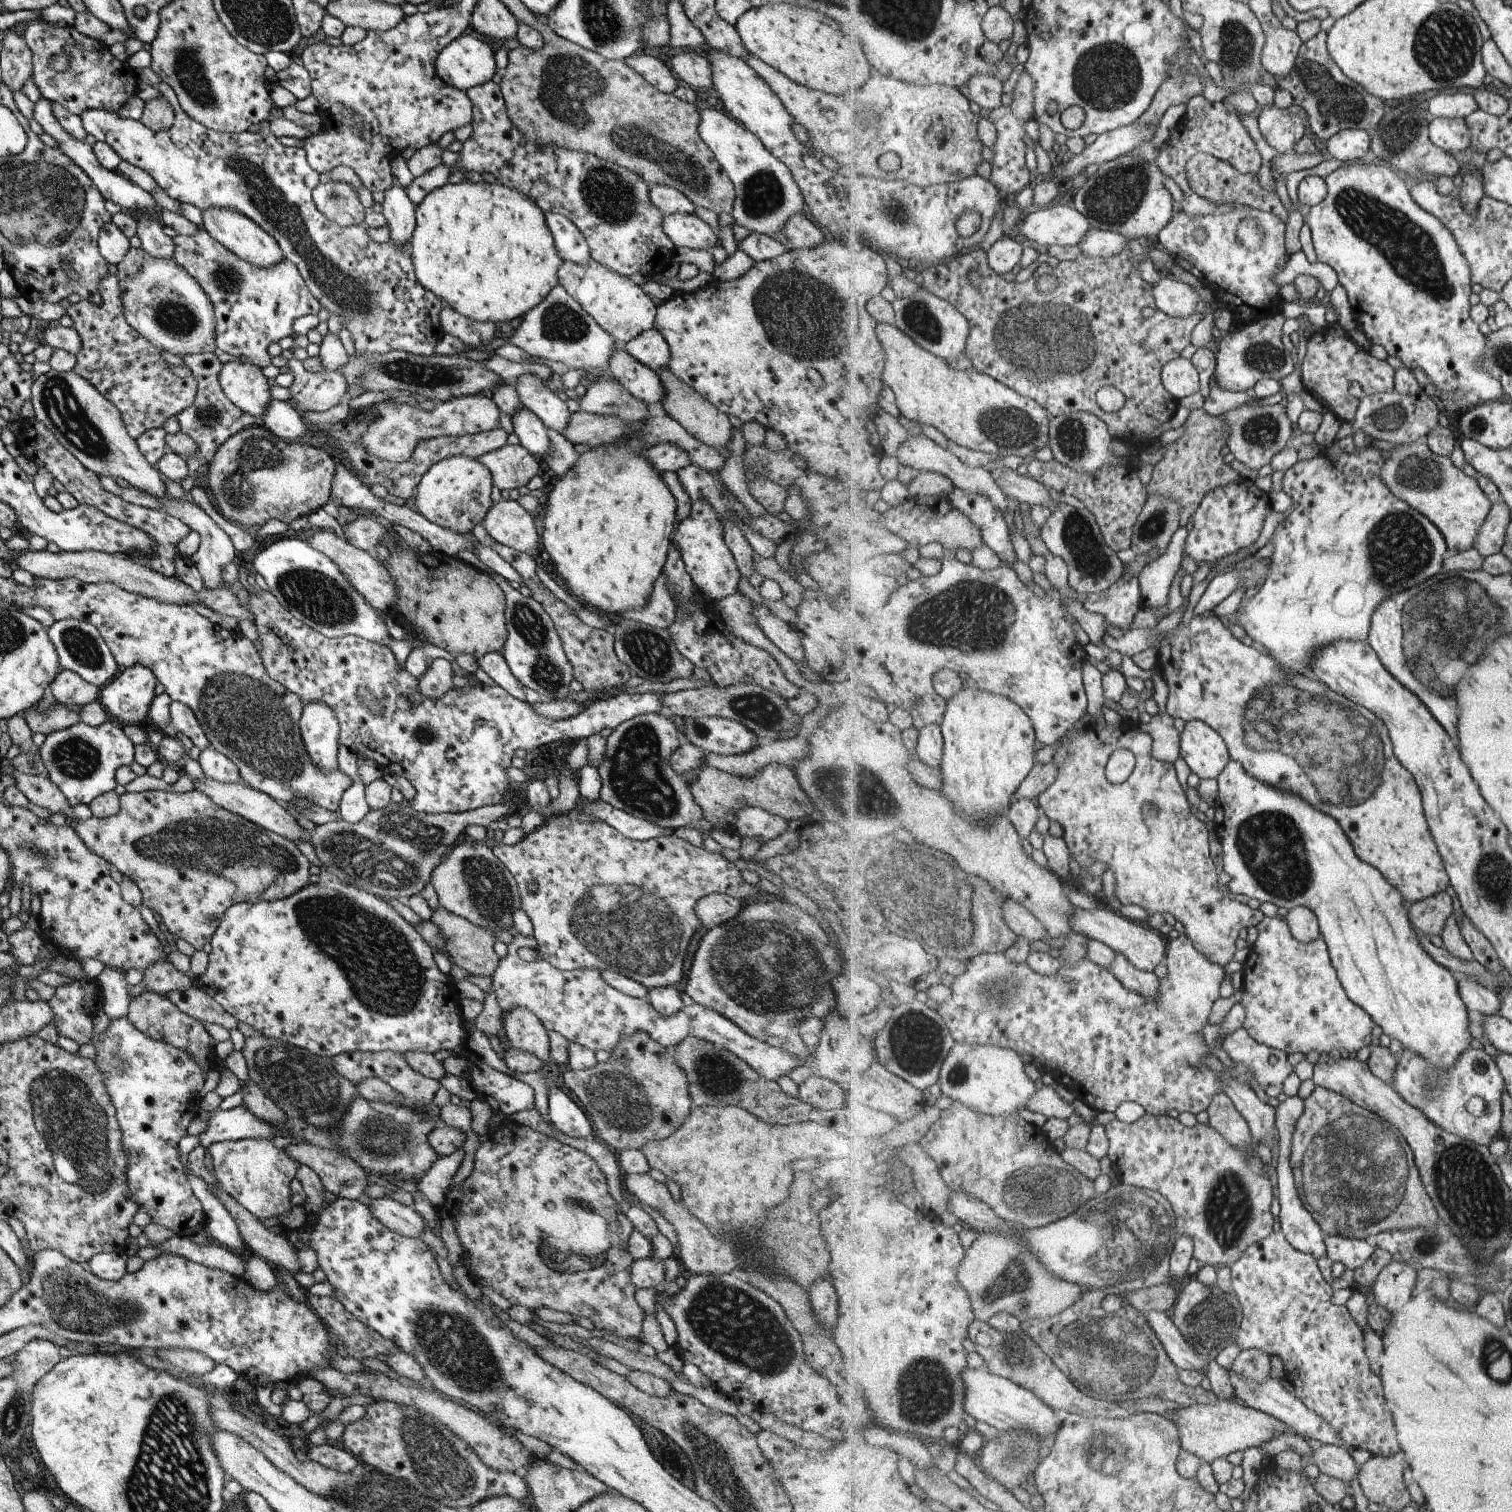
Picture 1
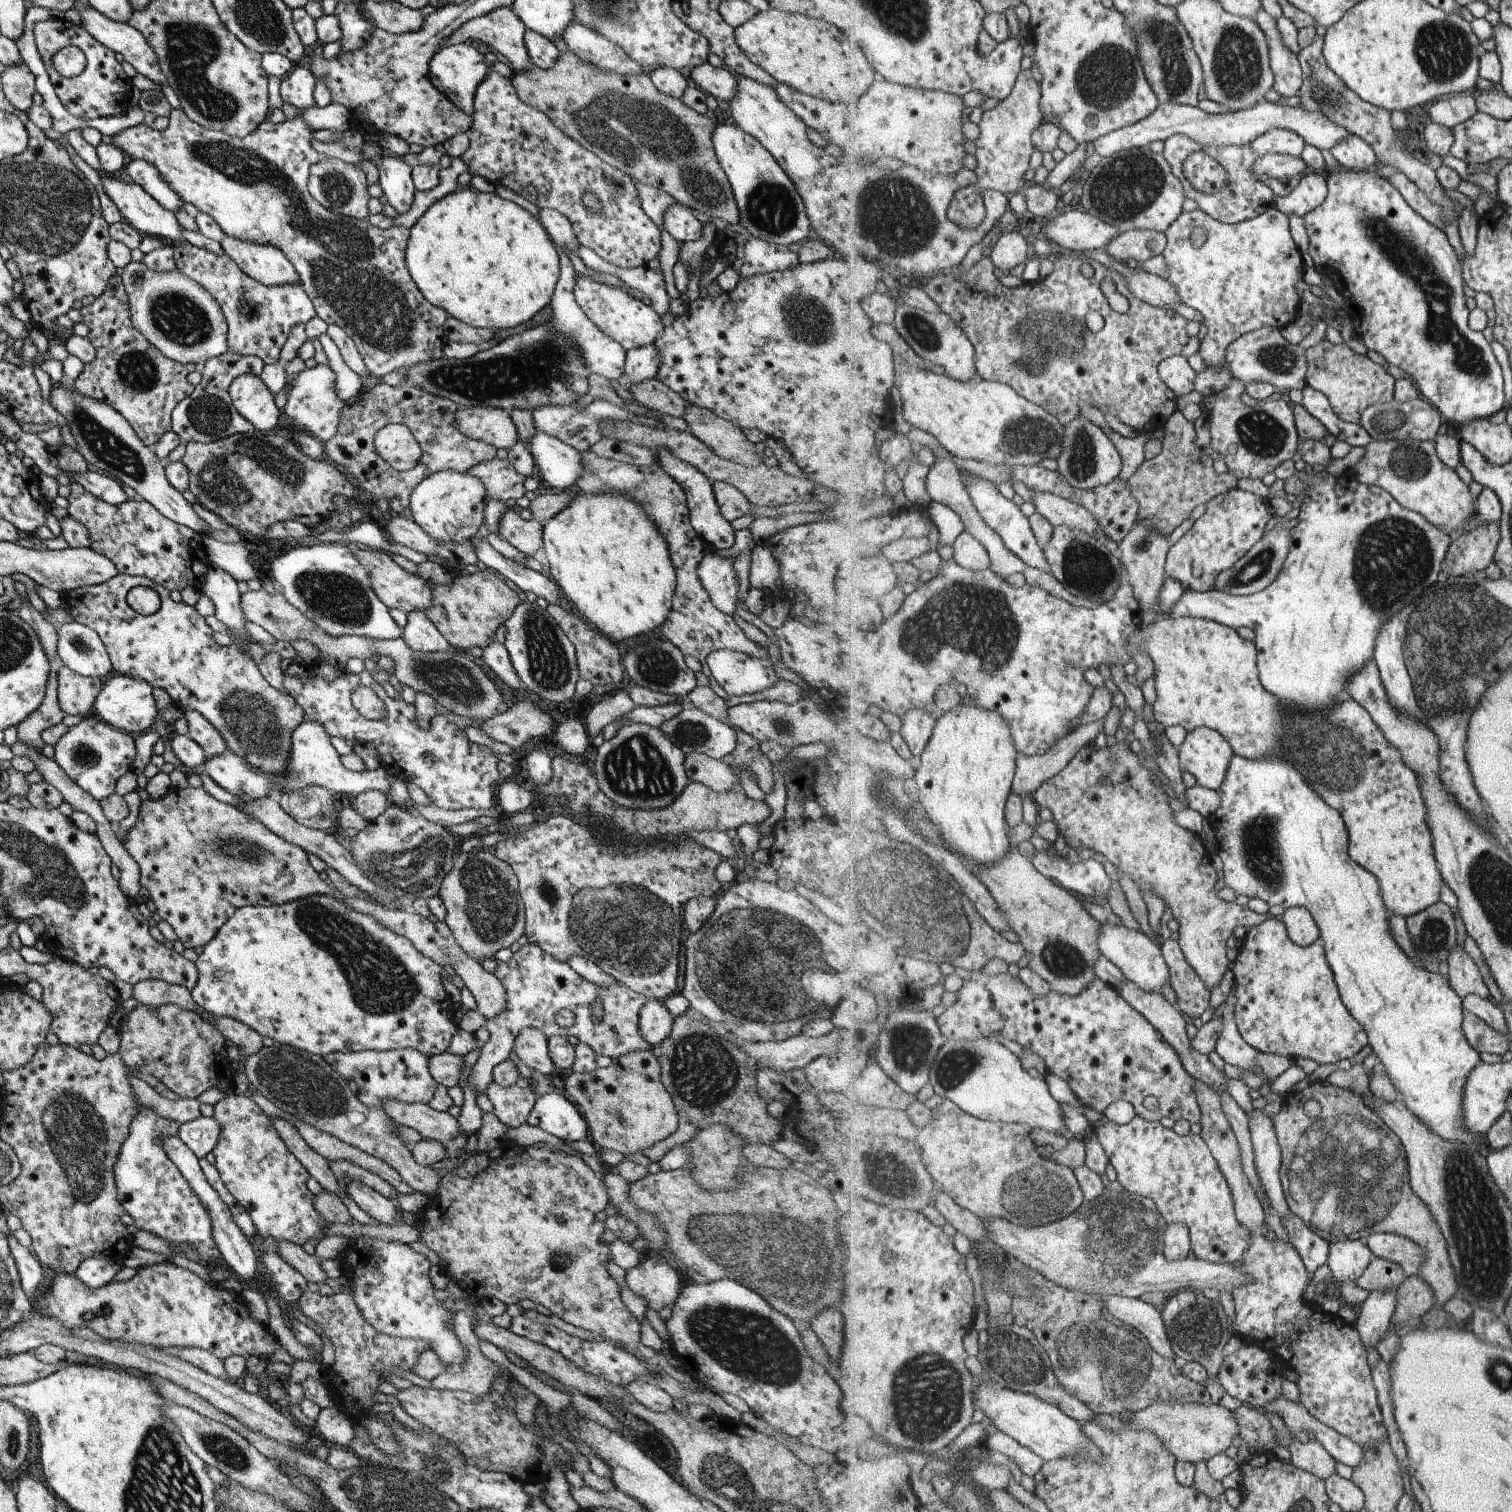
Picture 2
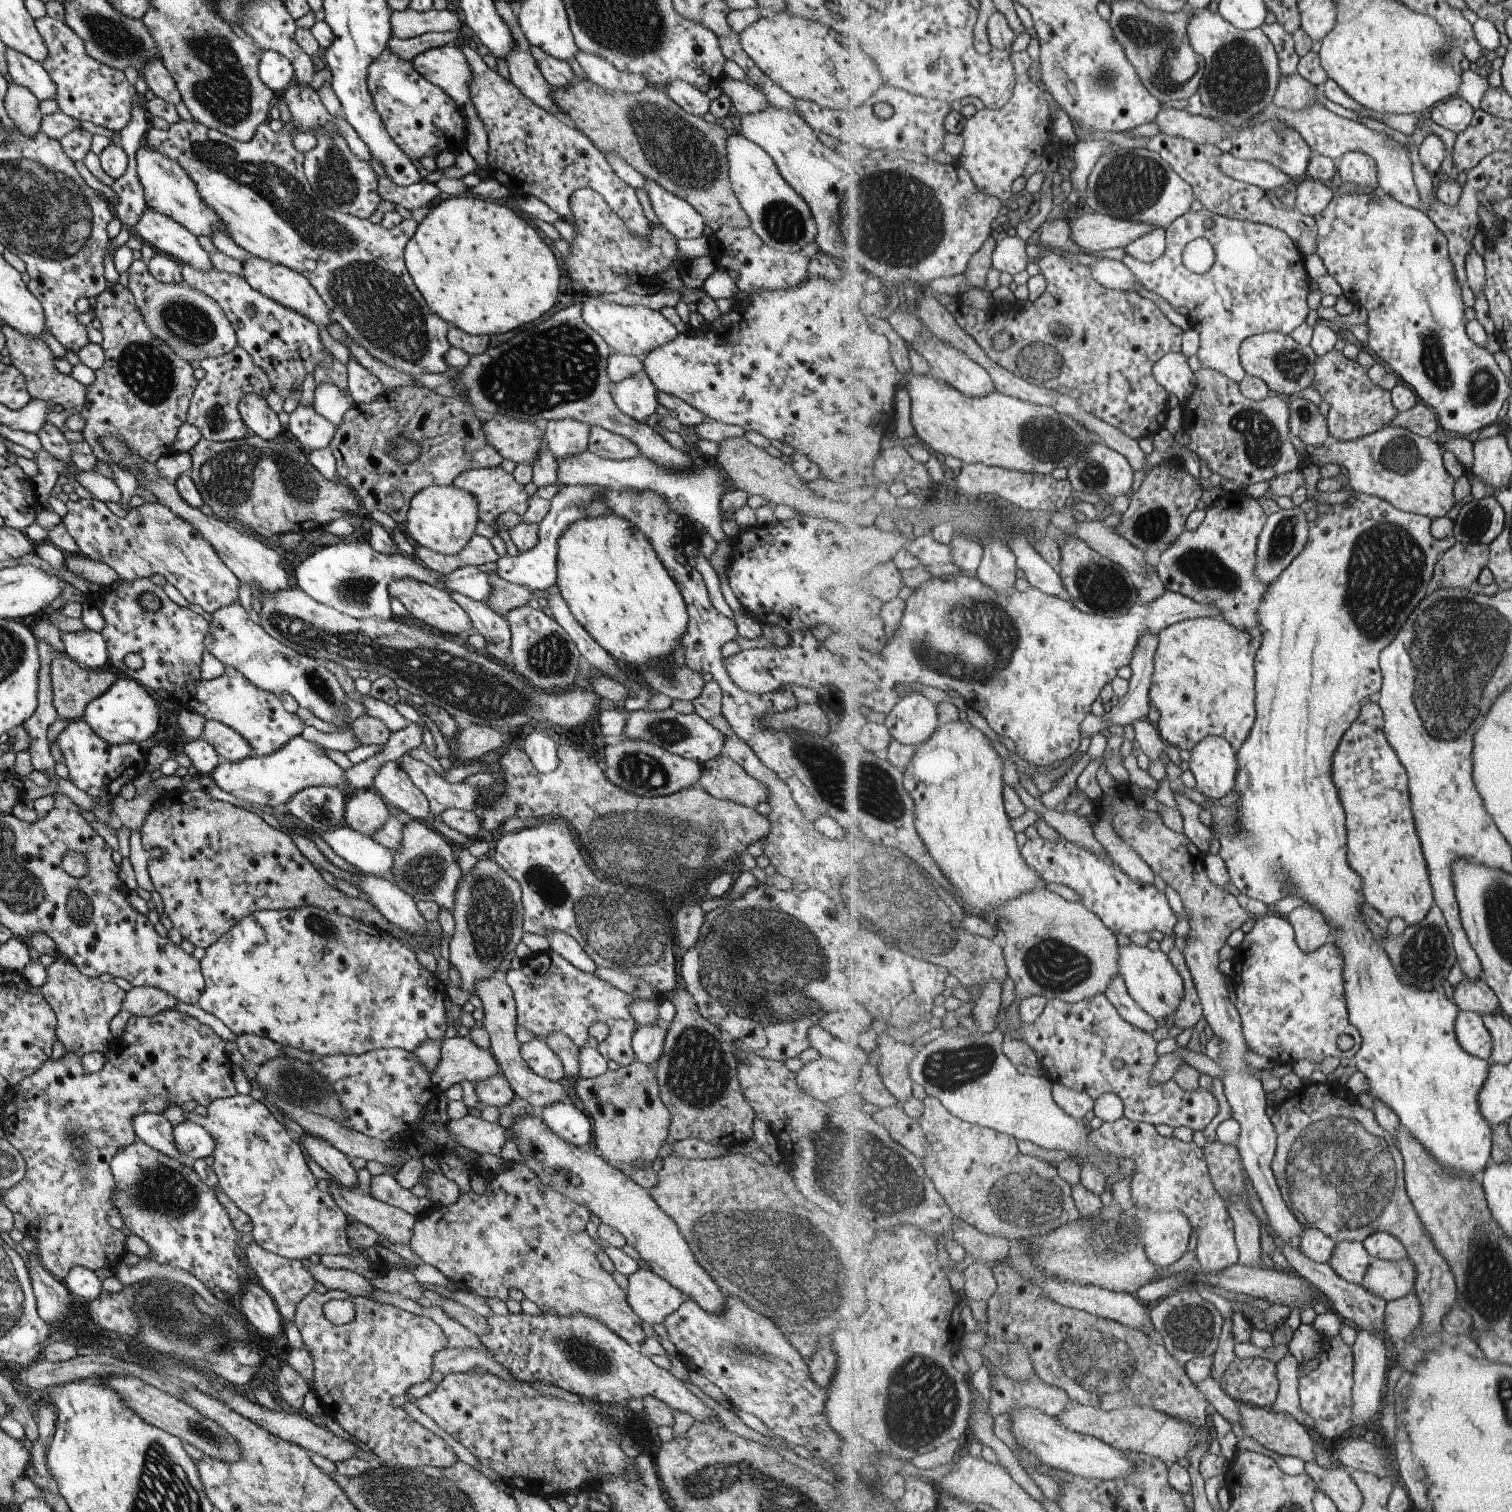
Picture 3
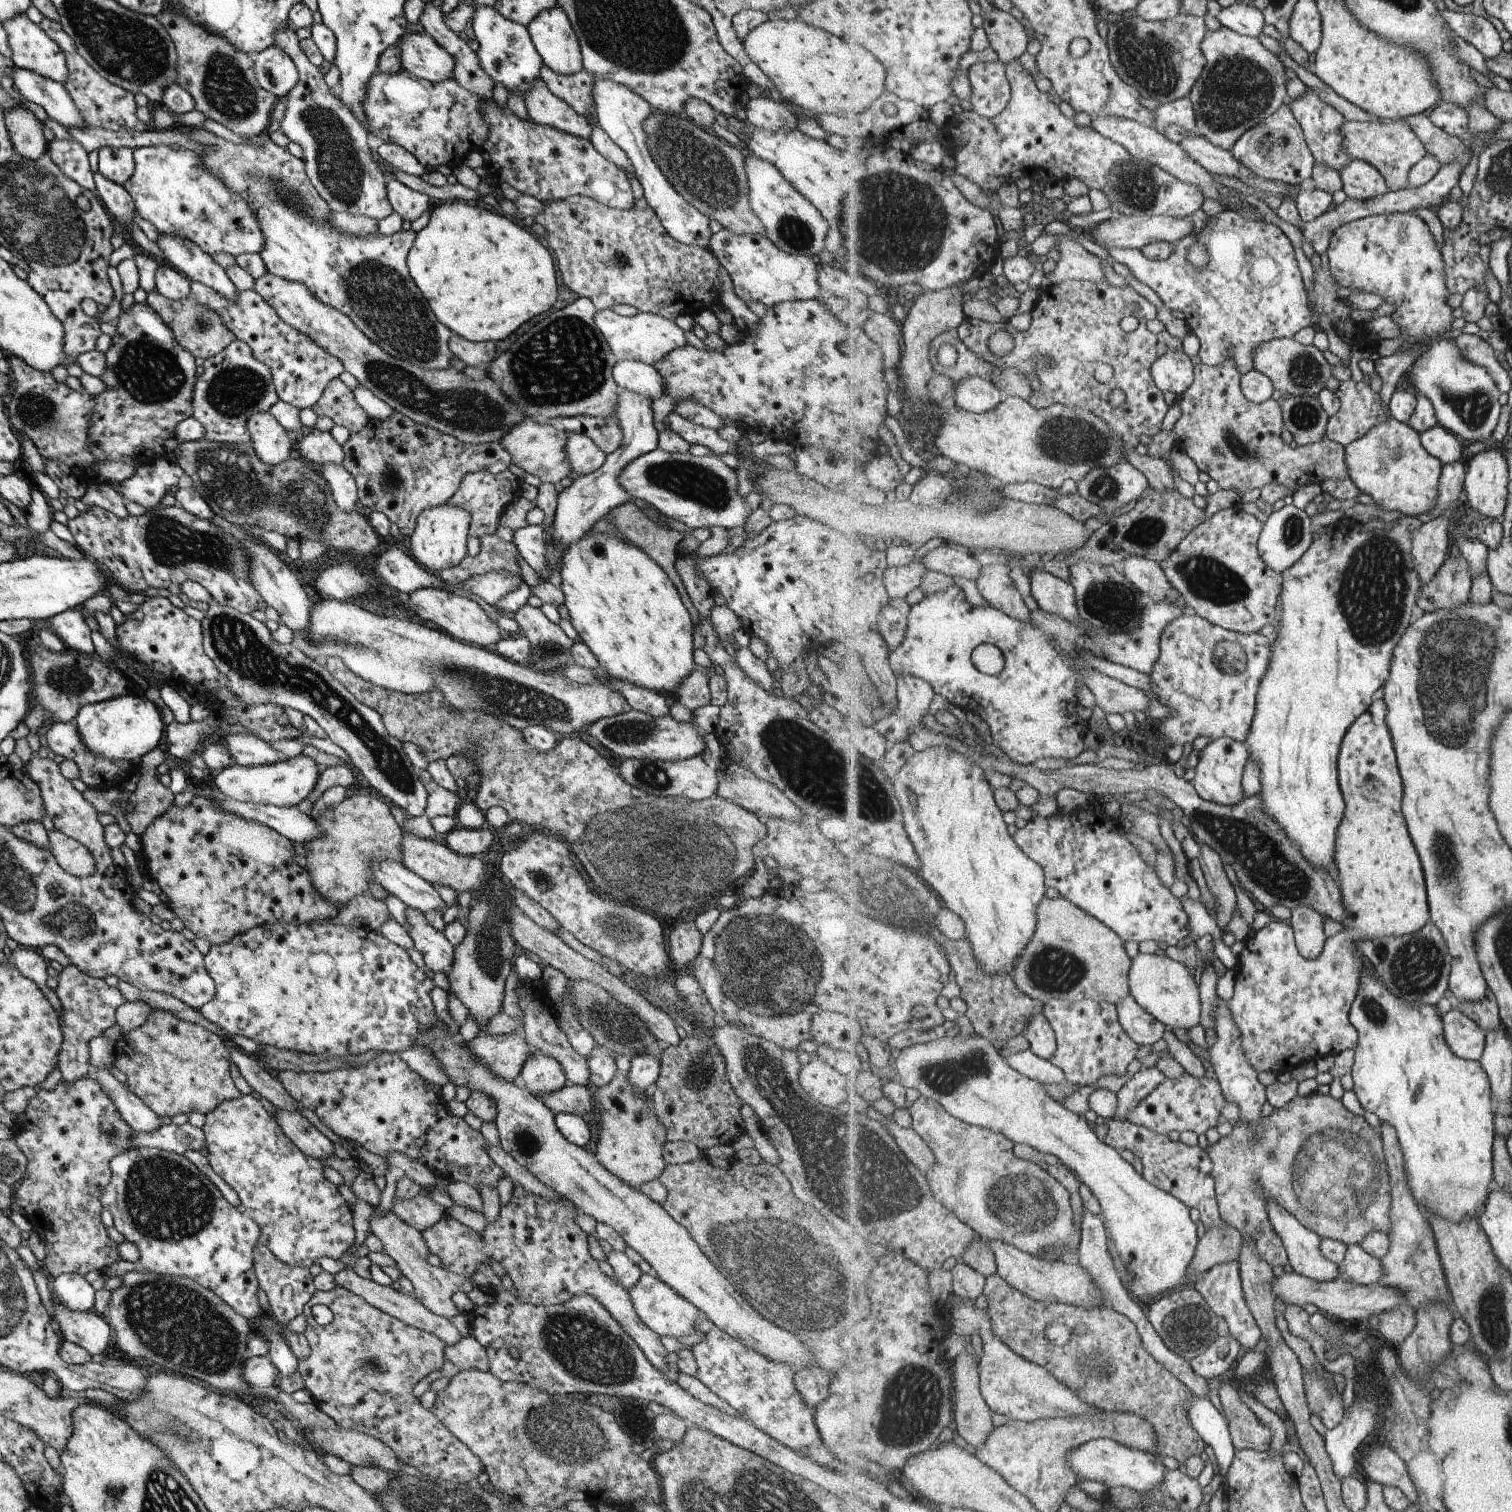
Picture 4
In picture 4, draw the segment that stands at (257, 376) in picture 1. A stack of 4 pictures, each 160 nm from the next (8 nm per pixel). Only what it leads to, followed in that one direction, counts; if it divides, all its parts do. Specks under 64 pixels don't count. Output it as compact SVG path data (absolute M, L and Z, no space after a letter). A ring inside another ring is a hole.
M267 411L253 414L245 424L255 456L269 464L277 465L283 462L289 453L289 441L286 431L271 418Z

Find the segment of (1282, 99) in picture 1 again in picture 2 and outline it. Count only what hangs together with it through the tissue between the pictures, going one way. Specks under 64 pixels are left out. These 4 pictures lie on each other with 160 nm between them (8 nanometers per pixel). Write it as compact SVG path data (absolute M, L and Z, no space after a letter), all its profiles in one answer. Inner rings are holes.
M1325 36L1316 37L1315 42L1302 48L1298 53L1300 63L1304 72L1304 83L1302 89L1297 96L1300 97L1299 107L1306 111L1317 111L1336 125L1345 127L1350 133L1364 138L1375 150L1376 156L1383 162L1396 167L1405 173L1415 184L1418 184L1438 205L1444 208L1444 219L1446 224L1460 219L1463 206L1457 208L1451 199L1445 196L1443 186L1436 170L1429 168L1427 164L1419 162L1413 156L1412 150L1409 150L1403 142L1402 135L1396 130L1389 127L1387 121L1391 116L1389 109L1371 104L1369 101L1363 100L1354 90L1347 86L1347 83L1328 65L1324 55Z

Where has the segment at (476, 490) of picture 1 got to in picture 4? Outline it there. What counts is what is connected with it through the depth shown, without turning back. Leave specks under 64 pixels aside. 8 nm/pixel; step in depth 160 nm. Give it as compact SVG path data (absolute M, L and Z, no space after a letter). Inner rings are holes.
M433 506L423 510L415 520L415 528L409 533L409 556L419 564L427 574L438 576L439 570L447 570L459 562L467 554L466 540L470 524L469 514L457 506Z

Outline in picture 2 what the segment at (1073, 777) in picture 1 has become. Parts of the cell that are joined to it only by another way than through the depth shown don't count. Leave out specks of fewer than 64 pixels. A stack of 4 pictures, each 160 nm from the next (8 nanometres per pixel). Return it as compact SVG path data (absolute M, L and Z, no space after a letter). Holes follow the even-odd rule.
M1093 741L1087 743L1077 756L1059 774L1046 780L1033 794L1032 799L1038 809L1048 808L1053 814L1059 832L1063 834L1067 845L1077 850L1094 850L1102 853L1126 878L1132 880L1138 888L1151 891L1165 902L1172 918L1179 923L1179 942L1187 960L1204 978L1211 989L1224 980L1229 970L1229 946L1227 940L1233 936L1239 925L1246 927L1263 924L1269 916L1253 912L1247 905L1223 900L1217 891L1217 869L1199 834L1191 832L1177 824L1169 796L1159 783L1155 772L1141 764L1144 754L1135 743L1116 742L1104 748L1098 748ZM1113 764L1114 772L1104 776L1107 767Z

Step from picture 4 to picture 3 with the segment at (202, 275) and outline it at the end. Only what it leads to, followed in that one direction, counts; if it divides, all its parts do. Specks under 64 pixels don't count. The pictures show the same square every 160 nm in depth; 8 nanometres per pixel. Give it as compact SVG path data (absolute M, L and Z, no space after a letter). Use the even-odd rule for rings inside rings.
M145 207L134 227L141 240L145 240L153 250L163 252L179 265L189 265L199 272L213 268L209 254L199 246L196 236L171 218Z

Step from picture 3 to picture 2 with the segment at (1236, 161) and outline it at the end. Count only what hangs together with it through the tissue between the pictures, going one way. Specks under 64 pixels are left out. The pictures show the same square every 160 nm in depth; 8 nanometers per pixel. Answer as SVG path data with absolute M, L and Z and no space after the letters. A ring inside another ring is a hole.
M1271 153L1259 158L1254 168L1256 176L1266 174L1269 177L1283 179L1293 178L1297 174L1305 175L1310 166L1303 157L1296 157L1289 153Z

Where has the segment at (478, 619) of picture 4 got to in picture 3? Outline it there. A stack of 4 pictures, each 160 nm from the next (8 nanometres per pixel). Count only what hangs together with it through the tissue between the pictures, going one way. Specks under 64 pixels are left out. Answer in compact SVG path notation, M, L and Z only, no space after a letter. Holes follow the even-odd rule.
M399 578L395 582L391 582L391 586L387 588L388 596L395 598L401 602L407 613L414 618L426 624L427 628L433 628L450 636L461 636L465 638L469 633L474 632L469 621L469 616L459 608L459 604L449 597L444 590L439 590L423 584L423 582L415 582L409 578Z

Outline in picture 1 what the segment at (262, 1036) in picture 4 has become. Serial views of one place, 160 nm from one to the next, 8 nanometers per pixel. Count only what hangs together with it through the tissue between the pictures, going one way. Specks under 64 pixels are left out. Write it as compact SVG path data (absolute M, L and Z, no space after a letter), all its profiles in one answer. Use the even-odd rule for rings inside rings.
M323 876L317 883L307 884L291 896L260 900L254 903L235 903L231 905L218 922L215 932L210 938L211 952L205 972L196 977L196 986L223 1007L237 1021L249 1024L257 1033L264 1037L275 1039L281 1043L288 1043L318 1057L334 1057L339 1053L393 1051L403 1053L422 1052L433 1054L437 1050L447 1050L456 1056L467 1036L465 1020L456 1005L452 1003L454 989L448 975L437 969L433 961L430 946L421 935L406 922L387 901L374 894L355 888L353 885L342 883L335 877Z

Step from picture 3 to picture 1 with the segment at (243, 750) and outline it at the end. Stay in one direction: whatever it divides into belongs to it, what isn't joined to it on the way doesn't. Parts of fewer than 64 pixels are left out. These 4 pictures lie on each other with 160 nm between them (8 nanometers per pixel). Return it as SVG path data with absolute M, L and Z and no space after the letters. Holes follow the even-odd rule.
M171 701L168 713L170 724L173 724L177 733L189 740L189 745L199 750L209 746L197 719L188 706L179 701Z

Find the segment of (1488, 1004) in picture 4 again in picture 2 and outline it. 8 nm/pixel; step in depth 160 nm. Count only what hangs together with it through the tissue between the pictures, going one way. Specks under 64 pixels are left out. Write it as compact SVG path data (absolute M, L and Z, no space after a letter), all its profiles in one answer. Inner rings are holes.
M1455 945L1448 958L1448 977L1451 986L1464 999L1469 994L1476 994L1491 999L1489 986L1485 984L1479 966L1475 960L1465 952L1465 948Z

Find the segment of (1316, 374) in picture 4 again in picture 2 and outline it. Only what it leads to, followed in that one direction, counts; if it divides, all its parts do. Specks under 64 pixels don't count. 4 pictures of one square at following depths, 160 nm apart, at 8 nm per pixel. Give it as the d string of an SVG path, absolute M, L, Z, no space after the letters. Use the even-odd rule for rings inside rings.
M1265 327L1244 334L1232 342L1226 352L1226 361L1233 378L1245 386L1265 381L1274 384L1280 392L1305 388L1308 364L1306 350L1302 346L1290 344L1283 338L1279 329Z

